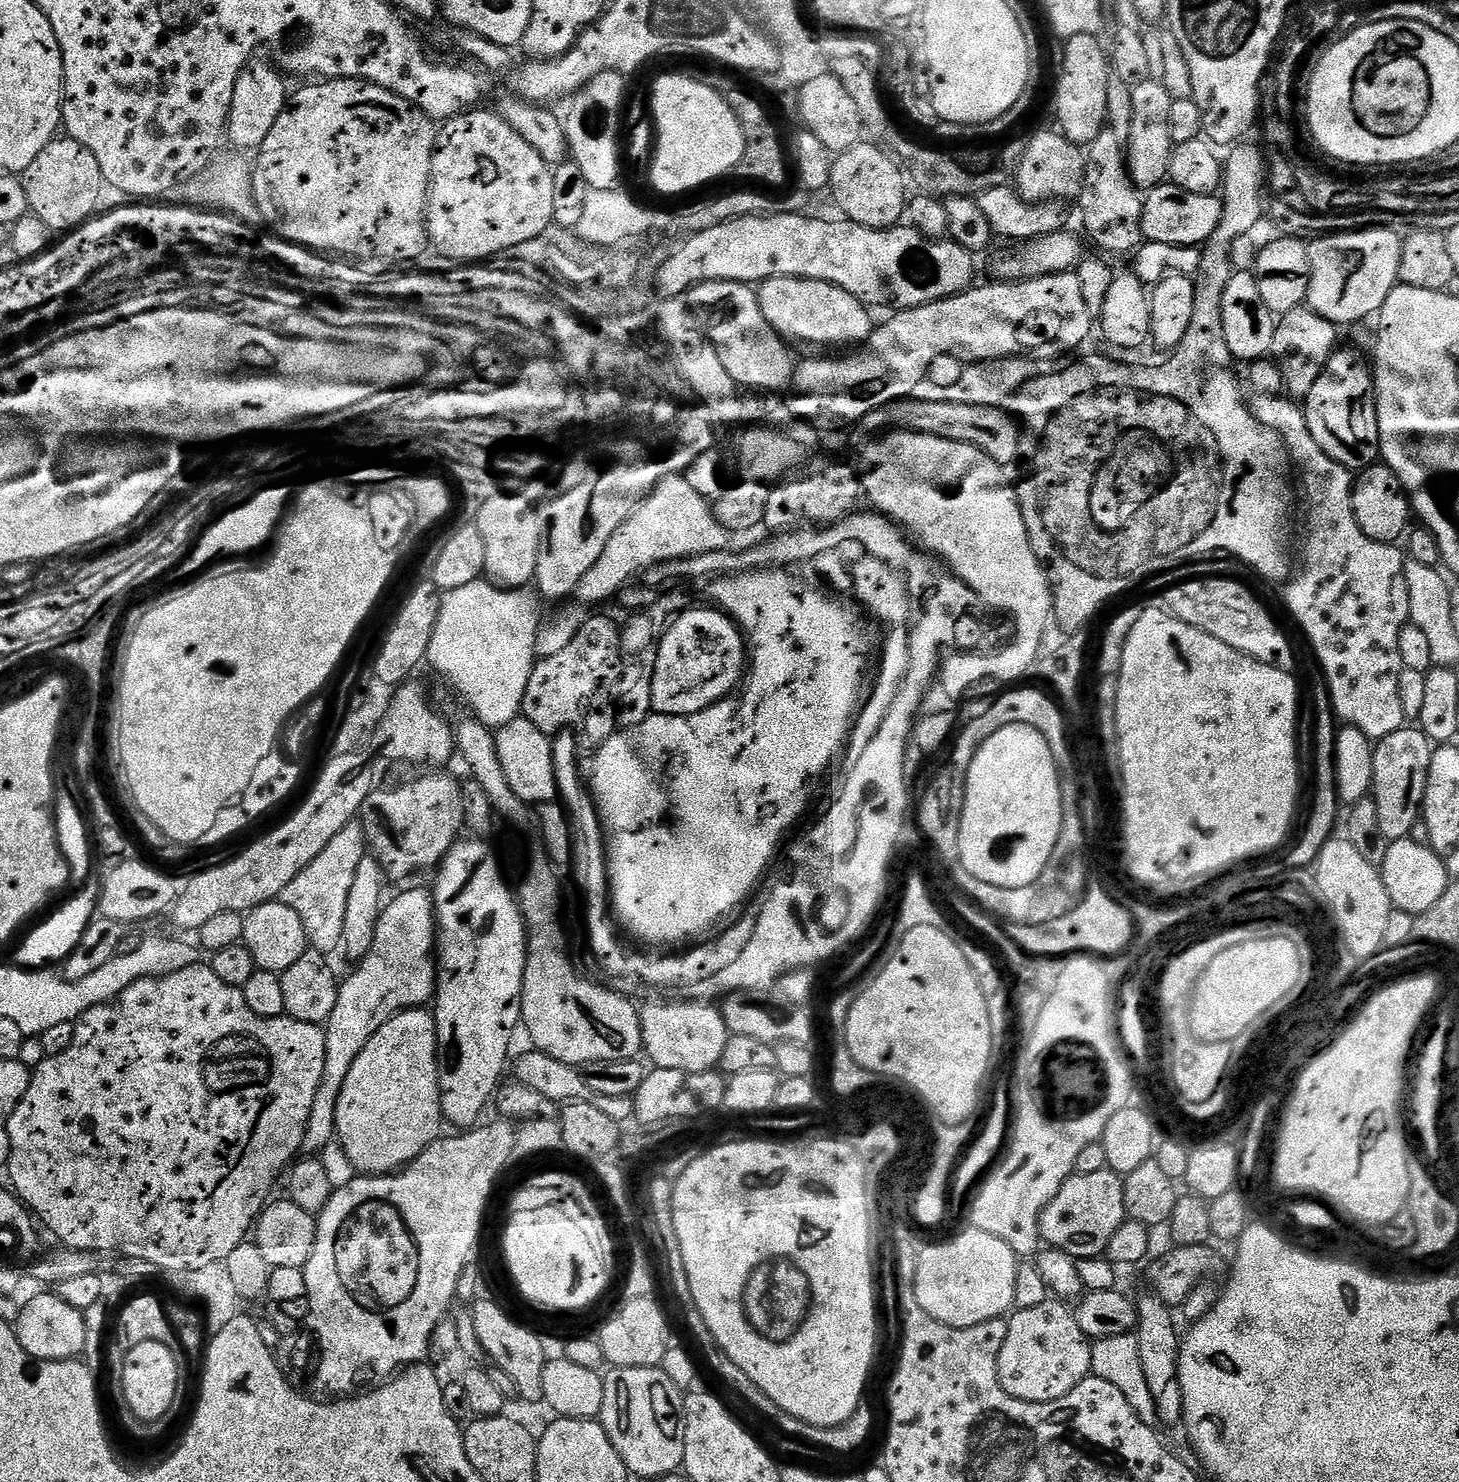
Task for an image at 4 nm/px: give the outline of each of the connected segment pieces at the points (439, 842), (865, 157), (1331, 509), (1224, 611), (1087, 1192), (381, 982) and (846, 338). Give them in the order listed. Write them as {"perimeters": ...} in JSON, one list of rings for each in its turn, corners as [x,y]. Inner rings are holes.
{"perimeters":[[[[432,770],[417,776],[420,777],[409,784],[397,783],[388,789],[371,792],[358,813],[367,847],[383,866],[389,881],[404,880],[427,868],[435,869],[461,839],[460,831],[466,828],[461,781],[447,776],[444,770]]],[[[861,142],[833,159],[830,193],[844,211],[841,213],[854,224],[867,228],[895,228],[905,219],[910,201],[910,192],[904,189],[906,172],[887,154],[876,144]]],[[[1253,395],[1250,400],[1250,407],[1252,413],[1258,418],[1258,422],[1262,422],[1262,426],[1270,426],[1284,439],[1291,463],[1294,465],[1295,475],[1296,472],[1300,475],[1300,484],[1298,480],[1299,491],[1300,488],[1304,491],[1304,504],[1308,507],[1308,537],[1304,540],[1304,569],[1301,572],[1299,569],[1287,581],[1286,587],[1288,589],[1284,592],[1284,600],[1288,603],[1288,612],[1300,623],[1301,630],[1308,635],[1308,640],[1312,643],[1313,650],[1316,651],[1316,660],[1320,663],[1320,668],[1324,671],[1325,678],[1328,679],[1326,692],[1332,698],[1332,711],[1347,727],[1357,728],[1362,734],[1368,736],[1371,741],[1375,742],[1386,738],[1390,734],[1397,732],[1398,729],[1405,727],[1406,724],[1404,711],[1402,710],[1402,697],[1398,695],[1398,678],[1402,678],[1405,670],[1402,662],[1402,650],[1398,650],[1398,638],[1402,634],[1404,627],[1410,623],[1410,595],[1407,594],[1406,570],[1404,569],[1405,553],[1401,549],[1400,553],[1396,544],[1374,542],[1370,538],[1366,538],[1366,534],[1362,534],[1362,526],[1358,526],[1358,522],[1354,518],[1354,502],[1352,501],[1353,469],[1342,466],[1342,462],[1334,462],[1334,458],[1330,458],[1330,454],[1326,454],[1326,450],[1322,450],[1322,446],[1318,446],[1318,442],[1314,442],[1314,434],[1310,434],[1310,426],[1306,424],[1306,414],[1303,407],[1295,399],[1289,398],[1287,395]]],[[[1192,580],[1189,584],[1176,584],[1168,588],[1157,600],[1155,607],[1161,608],[1166,614],[1218,638],[1218,642],[1226,642],[1234,650],[1247,656],[1253,656],[1258,662],[1274,666],[1283,672],[1295,673],[1296,656],[1292,653],[1292,644],[1284,637],[1284,632],[1272,621],[1272,616],[1256,601],[1256,596],[1248,588],[1243,588],[1236,580]]],[[[1119,1172],[1073,1174],[1040,1215],[1040,1238],[1048,1248],[1065,1252],[1075,1261],[1103,1257],[1110,1246],[1110,1238],[1114,1238],[1125,1219],[1124,1181]]],[[[412,888],[401,896],[396,896],[383,905],[378,918],[378,930],[374,930],[374,946],[370,946],[370,954],[366,954],[355,965],[356,968],[348,977],[340,980],[338,1002],[334,1002],[334,1014],[330,1014],[328,1023],[324,1028],[324,1041],[326,1042],[326,1062],[322,1082],[318,1086],[318,1094],[314,1094],[312,1117],[308,1119],[308,1129],[304,1135],[303,1147],[309,1148],[309,1153],[316,1154],[319,1148],[333,1143],[336,1135],[336,1111],[338,1110],[338,1094],[342,1094],[342,1082],[346,1082],[346,1074],[350,1074],[350,1066],[354,1066],[354,1058],[362,1054],[366,1042],[390,1018],[405,1008],[419,1008],[433,1003],[436,995],[436,905],[432,903],[431,891]]],[[[775,276],[760,281],[756,297],[762,306],[762,314],[766,314],[766,322],[770,322],[774,331],[793,345],[813,344],[816,348],[836,348],[839,344],[860,346],[867,341],[874,329],[873,313],[861,300],[854,298],[846,290],[821,280]]]]}

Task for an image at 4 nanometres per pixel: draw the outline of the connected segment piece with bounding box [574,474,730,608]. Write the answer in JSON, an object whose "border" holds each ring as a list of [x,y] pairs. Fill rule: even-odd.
{"border":[[[683,474],[661,475],[651,496],[635,508],[622,526],[618,526],[614,538],[606,544],[602,558],[594,562],[576,588],[575,599],[580,599],[588,608],[604,604],[623,584],[631,585],[638,571],[652,570],[655,564],[664,564],[667,560],[723,553],[729,547],[728,539],[730,533],[716,521],[716,513],[709,501],[690,487]]]}

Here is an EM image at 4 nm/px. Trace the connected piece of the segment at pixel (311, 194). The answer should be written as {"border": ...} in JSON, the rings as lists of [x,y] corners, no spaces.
{"border":[[[324,78],[324,79],[321,79],[321,80],[320,80],[320,81],[319,81],[319,82],[308,82],[308,83],[305,83],[305,84],[308,84],[308,85],[306,85],[306,86],[305,86],[305,88],[300,88],[300,89],[298,89],[298,90],[297,90],[297,92],[296,92],[296,89],[295,89],[295,91],[293,91],[293,92],[292,92],[292,93],[291,93],[291,96],[290,96],[290,103],[289,103],[289,104],[288,104],[288,105],[287,105],[287,107],[285,107],[285,109],[284,109],[284,113],[283,113],[283,114],[282,114],[282,115],[281,115],[281,116],[280,116],[280,117],[279,117],[279,118],[278,118],[278,122],[274,122],[274,126],[273,126],[273,127],[272,127],[272,128],[271,128],[271,130],[270,130],[270,134],[266,134],[266,142],[262,142],[262,146],[261,146],[261,147],[260,147],[260,149],[258,149],[258,151],[257,151],[257,152],[256,152],[256,153],[255,153],[255,156],[256,156],[256,169],[254,169],[254,170],[253,170],[253,172],[250,172],[250,187],[251,187],[251,190],[252,190],[252,198],[253,198],[253,200],[255,200],[255,202],[256,202],[256,211],[257,211],[257,213],[258,213],[258,216],[259,216],[259,219],[261,219],[261,218],[262,218],[262,219],[264,219],[264,220],[265,220],[265,222],[266,222],[266,223],[268,223],[268,224],[269,224],[269,226],[270,226],[270,227],[272,227],[272,228],[273,228],[273,229],[272,229],[272,228],[269,228],[269,229],[271,229],[271,231],[272,231],[272,232],[273,232],[273,233],[275,233],[275,235],[276,235],[276,236],[277,236],[277,237],[279,237],[279,238],[280,238],[280,239],[282,239],[282,240],[284,240],[284,241],[288,241],[288,242],[289,242],[289,243],[291,243],[291,244],[297,244],[297,245],[299,245],[299,246],[300,246],[300,247],[301,247],[301,248],[306,248],[306,249],[311,249],[311,250],[315,250],[315,251],[316,251],[316,252],[317,252],[317,253],[321,253],[321,254],[335,254],[335,255],[336,255],[336,256],[337,256],[337,257],[340,257],[340,258],[354,258],[354,257],[350,257],[350,256],[357,256],[357,258],[358,258],[358,259],[356,259],[356,260],[357,260],[357,261],[360,261],[360,262],[366,262],[366,261],[362,261],[362,260],[416,260],[416,259],[418,259],[418,258],[419,258],[419,256],[420,256],[420,255],[422,255],[422,254],[423,254],[423,252],[424,252],[424,251],[426,251],[426,250],[427,250],[427,251],[429,251],[429,248],[430,248],[430,245],[429,245],[429,242],[428,242],[428,188],[429,188],[429,187],[430,187],[430,185],[432,185],[432,156],[433,156],[433,154],[434,154],[434,153],[435,153],[435,152],[436,152],[436,137],[437,137],[437,135],[438,135],[438,128],[437,128],[437,125],[436,125],[436,124],[435,124],[435,123],[433,123],[433,121],[431,121],[431,120],[429,120],[429,119],[428,119],[428,115],[427,115],[427,114],[426,114],[426,113],[424,113],[424,112],[420,112],[420,111],[418,111],[418,110],[417,110],[417,109],[416,109],[416,107],[415,107],[415,106],[413,106],[413,105],[412,105],[412,104],[411,104],[411,103],[410,103],[410,102],[406,102],[406,101],[405,101],[405,100],[403,100],[403,99],[402,99],[402,97],[400,97],[400,96],[399,96],[399,95],[398,95],[398,94],[394,94],[394,93],[393,93],[393,92],[391,92],[391,91],[390,91],[390,90],[386,90],[386,89],[385,89],[385,88],[383,88],[383,87],[382,87],[382,86],[378,86],[378,85],[377,85],[377,84],[370,84],[370,83],[368,83],[368,81],[366,81],[366,80],[329,80],[329,79],[327,79],[327,78]]]}

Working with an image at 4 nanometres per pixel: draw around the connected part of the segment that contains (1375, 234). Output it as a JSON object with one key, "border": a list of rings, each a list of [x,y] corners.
{"border":[[[1365,228],[1364,231],[1338,232],[1324,235],[1308,244],[1310,250],[1310,290],[1306,301],[1307,307],[1314,309],[1322,318],[1332,324],[1356,324],[1367,316],[1375,317],[1386,298],[1392,293],[1400,278],[1400,263],[1404,242],[1399,231],[1390,228]]]}

